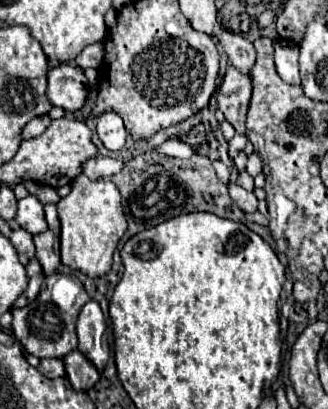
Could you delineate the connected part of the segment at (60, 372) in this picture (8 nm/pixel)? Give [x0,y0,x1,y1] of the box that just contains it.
[39,359,65,379]

